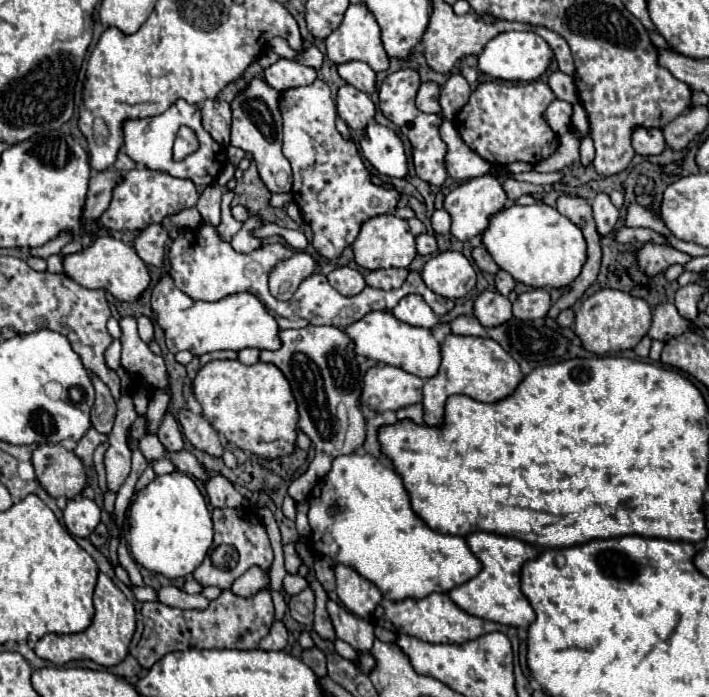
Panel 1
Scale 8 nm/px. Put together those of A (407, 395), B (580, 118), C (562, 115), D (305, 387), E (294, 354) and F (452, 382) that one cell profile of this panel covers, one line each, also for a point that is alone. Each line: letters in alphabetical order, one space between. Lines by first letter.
A
B
C
D E
F

